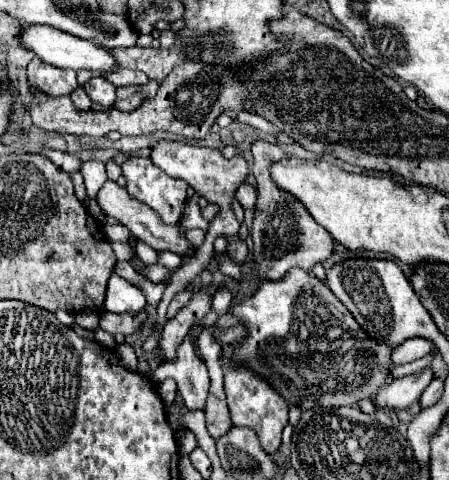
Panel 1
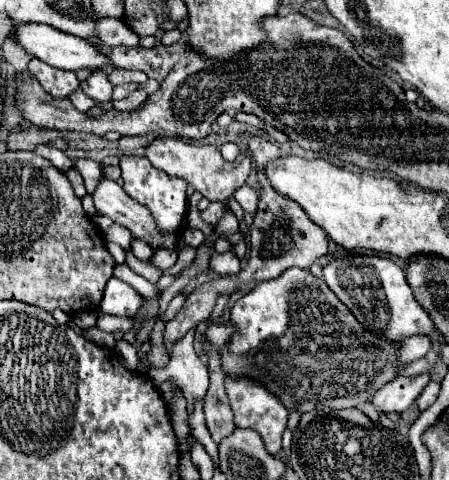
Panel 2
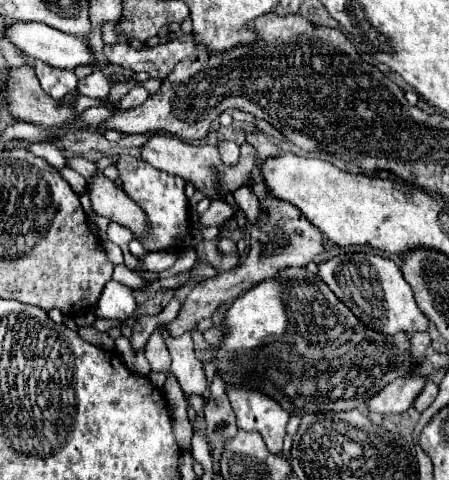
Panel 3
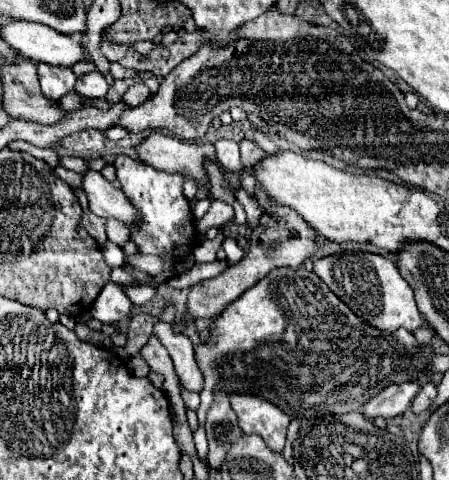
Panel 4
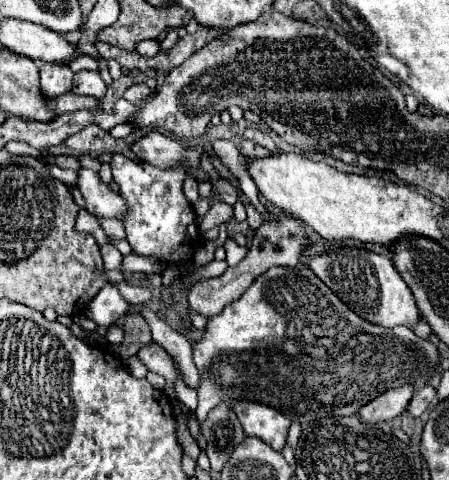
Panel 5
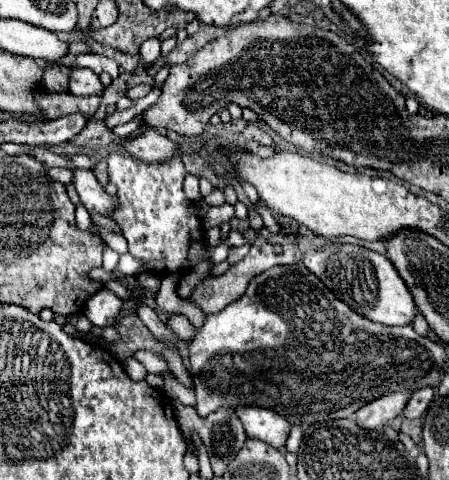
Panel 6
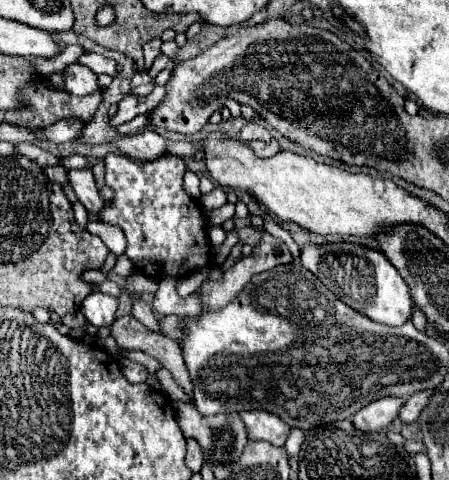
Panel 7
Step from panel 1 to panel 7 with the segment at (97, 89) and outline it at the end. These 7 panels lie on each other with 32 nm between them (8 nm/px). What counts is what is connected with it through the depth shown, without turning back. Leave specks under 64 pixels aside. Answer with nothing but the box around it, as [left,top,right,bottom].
[62,62,100,96]

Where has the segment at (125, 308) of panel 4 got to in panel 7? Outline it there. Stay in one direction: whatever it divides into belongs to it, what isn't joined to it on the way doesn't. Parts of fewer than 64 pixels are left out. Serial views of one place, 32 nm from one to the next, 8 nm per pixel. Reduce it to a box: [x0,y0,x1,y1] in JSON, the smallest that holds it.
[82,294,116,326]

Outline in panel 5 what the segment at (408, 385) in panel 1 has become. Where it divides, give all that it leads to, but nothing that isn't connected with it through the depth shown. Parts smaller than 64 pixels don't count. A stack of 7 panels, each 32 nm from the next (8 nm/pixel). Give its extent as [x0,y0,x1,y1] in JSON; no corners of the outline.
[358,388,414,426]

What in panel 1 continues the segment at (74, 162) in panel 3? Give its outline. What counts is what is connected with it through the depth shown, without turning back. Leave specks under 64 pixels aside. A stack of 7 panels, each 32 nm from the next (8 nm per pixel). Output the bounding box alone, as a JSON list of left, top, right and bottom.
[80,160,104,198]

